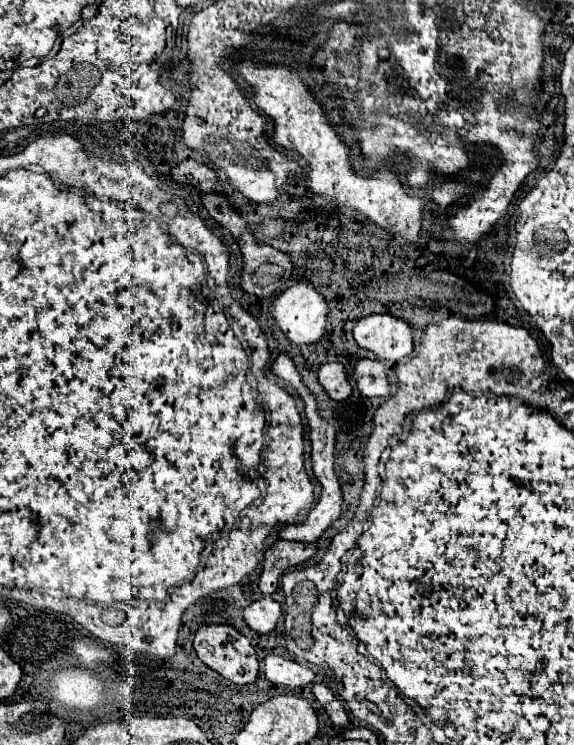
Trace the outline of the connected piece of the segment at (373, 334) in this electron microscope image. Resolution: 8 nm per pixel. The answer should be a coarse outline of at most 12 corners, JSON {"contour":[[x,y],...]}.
{"contour":[[391,314],[361,318],[353,336],[381,360],[415,348],[409,322]]}

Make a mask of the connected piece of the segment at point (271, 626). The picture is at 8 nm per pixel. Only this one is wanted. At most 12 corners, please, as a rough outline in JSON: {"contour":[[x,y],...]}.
{"contour":[[263,596],[245,608],[243,620],[251,630],[275,630],[281,604]]}

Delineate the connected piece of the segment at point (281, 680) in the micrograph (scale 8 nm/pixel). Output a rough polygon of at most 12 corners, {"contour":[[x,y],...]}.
{"contour":[[271,654],[265,678],[273,684],[303,688],[315,672],[295,660]]}

